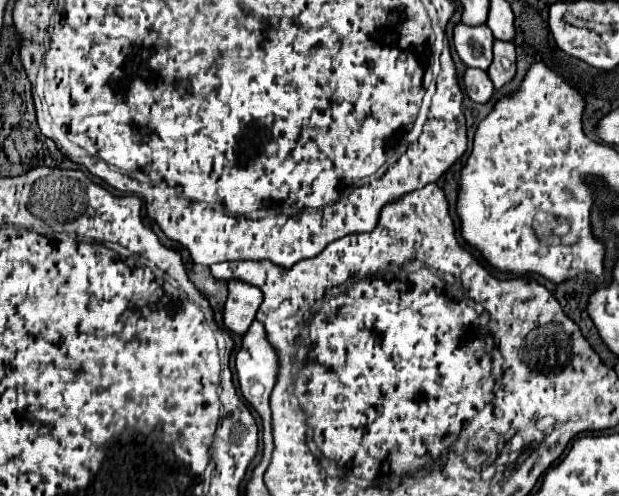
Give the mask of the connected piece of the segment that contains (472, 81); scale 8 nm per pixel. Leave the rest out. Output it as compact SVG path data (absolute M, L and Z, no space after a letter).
M468 67L464 71L464 89L466 89L466 95L476 103L486 103L494 93L494 85L488 73L474 67Z

